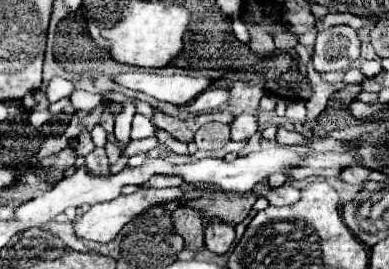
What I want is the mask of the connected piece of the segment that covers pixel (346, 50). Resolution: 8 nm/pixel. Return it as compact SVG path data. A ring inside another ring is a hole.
M333 26L321 30L315 40L313 68L317 72L345 70L353 60L359 58L359 38L349 26Z

